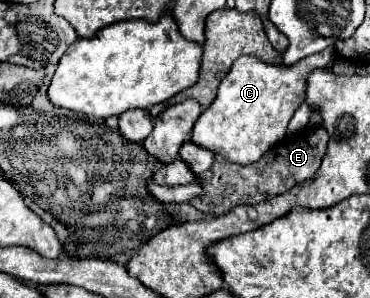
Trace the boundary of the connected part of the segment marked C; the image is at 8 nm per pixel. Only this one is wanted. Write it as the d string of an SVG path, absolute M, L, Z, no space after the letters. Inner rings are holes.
M327 47L307 59L291 67L267 65L257 57L245 55L237 59L229 71L229 75L221 81L215 101L201 113L191 131L191 141L201 147L225 155L225 159L233 163L255 163L269 151L269 147L277 145L287 135L287 125L293 113L305 101L307 77L311 71L327 67L335 59L335 49Z

